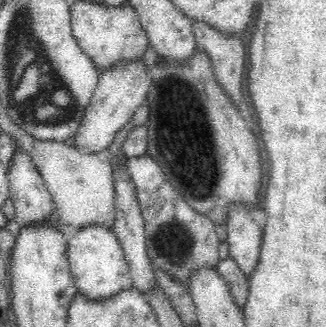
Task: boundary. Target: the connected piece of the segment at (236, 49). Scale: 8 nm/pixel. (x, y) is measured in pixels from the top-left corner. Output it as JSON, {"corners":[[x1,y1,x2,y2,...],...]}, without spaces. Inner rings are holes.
{"corners":[[193,22,193,33,198,50,206,53,210,59,215,77,226,97,245,113,242,104,242,76,246,64,246,50,239,37,228,37,210,25]]}

